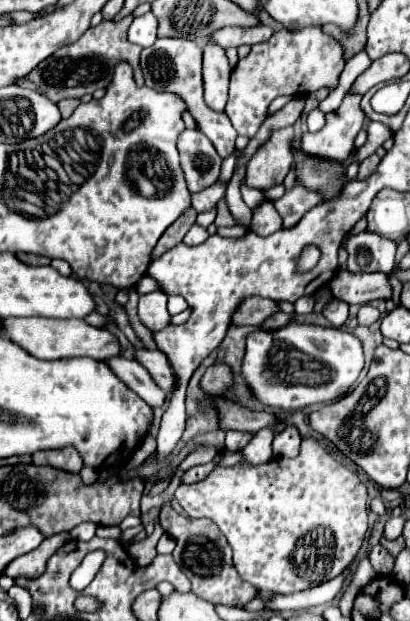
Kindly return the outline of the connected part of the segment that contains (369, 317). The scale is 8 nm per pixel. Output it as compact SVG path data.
M363 305L363 307L359 309L359 315L357 315L359 325L371 325L371 323L375 323L379 317L381 317L381 313L379 313L375 307L371 307L371 305Z

